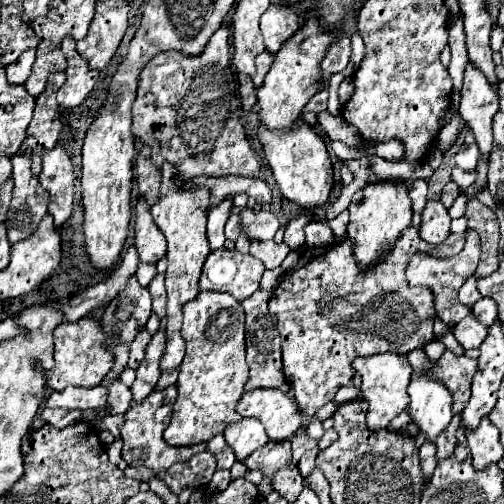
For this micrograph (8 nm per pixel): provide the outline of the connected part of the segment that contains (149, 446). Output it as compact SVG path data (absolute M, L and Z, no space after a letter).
M169 386L163 390L153 390L157 394L151 394L149 398L145 398L139 404L131 404L131 408L125 412L125 422L123 422L123 460L127 460L129 464L143 464L147 468L153 468L155 472L167 470L169 466L173 466L175 462L187 462L193 454L201 452L207 448L205 442L195 444L195 446L183 446L183 448L175 448L169 446L163 440L163 432L169 424L171 418L171 410L173 404L177 400L177 386Z

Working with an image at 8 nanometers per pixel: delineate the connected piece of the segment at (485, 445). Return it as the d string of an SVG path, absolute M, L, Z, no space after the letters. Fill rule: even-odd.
M487 416L479 422L479 428L465 430L467 446L473 454L473 466L485 468L491 462L499 462L503 458L503 446L499 442L499 430L489 424Z

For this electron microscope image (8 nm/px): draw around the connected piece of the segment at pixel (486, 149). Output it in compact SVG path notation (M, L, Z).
M471 62L465 68L465 82L461 90L459 114L473 130L481 154L489 154L493 146L491 120L499 110L499 96L491 82Z

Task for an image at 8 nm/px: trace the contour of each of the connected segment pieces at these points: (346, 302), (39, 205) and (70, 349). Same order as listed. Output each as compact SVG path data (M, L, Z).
M407 228L399 234L399 240L395 242L395 248L379 262L371 272L359 272L359 264L355 264L353 256L353 244L351 240L339 240L329 246L321 248L305 248L301 252L301 258L297 266L293 266L289 272L285 272L281 284L273 292L269 300L269 310L277 314L279 318L279 334L281 334L281 348L283 348L283 374L285 380L293 388L293 396L297 400L297 406L303 410L303 414L313 416L321 406L331 402L341 386L361 386L361 377L355 373L351 362L357 356L373 356L381 352L397 352L397 354L409 354L415 348L425 348L433 338L433 320L435 320L435 308L433 308L433 296L429 296L427 288L411 288L405 282L405 268L415 252L427 252L435 258L451 258L455 256L465 244L465 234L449 234L449 238L439 244L431 246L423 242L415 228Z
M15 154L11 158L11 164L13 164L15 190L5 226L7 226L9 242L15 244L19 240L29 238L35 232L37 224L47 214L49 196L41 188L39 180L31 174L31 156Z
M81 318L77 322L63 322L55 328L55 368L47 372L47 386L51 390L65 390L67 386L91 388L101 384L107 372L115 364L113 352L107 348L107 334L101 332L101 322L93 318Z

